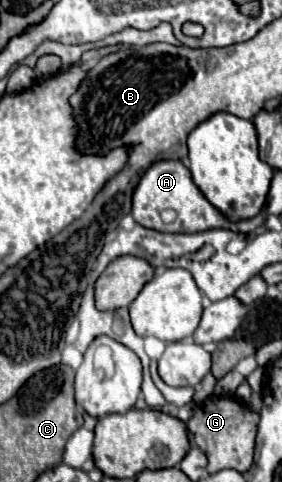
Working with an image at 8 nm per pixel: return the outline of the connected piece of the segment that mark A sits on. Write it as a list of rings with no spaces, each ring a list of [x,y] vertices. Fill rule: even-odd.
[[[174,159],[156,161],[142,175],[142,179],[140,179],[140,183],[138,183],[136,191],[134,191],[132,217],[142,227],[164,231],[164,233],[196,233],[196,231],[208,231],[208,229],[214,229],[214,227],[222,227],[222,229],[232,229],[232,231],[244,231],[244,233],[250,235],[250,233],[254,233],[256,227],[260,227],[260,213],[256,217],[244,219],[244,221],[230,221],[228,217],[224,217],[204,197],[204,193],[196,187],[196,183],[192,181],[190,171],[182,165],[182,161],[174,161]],[[164,209],[174,209],[176,211],[174,223],[164,223],[162,221],[160,213]]]

